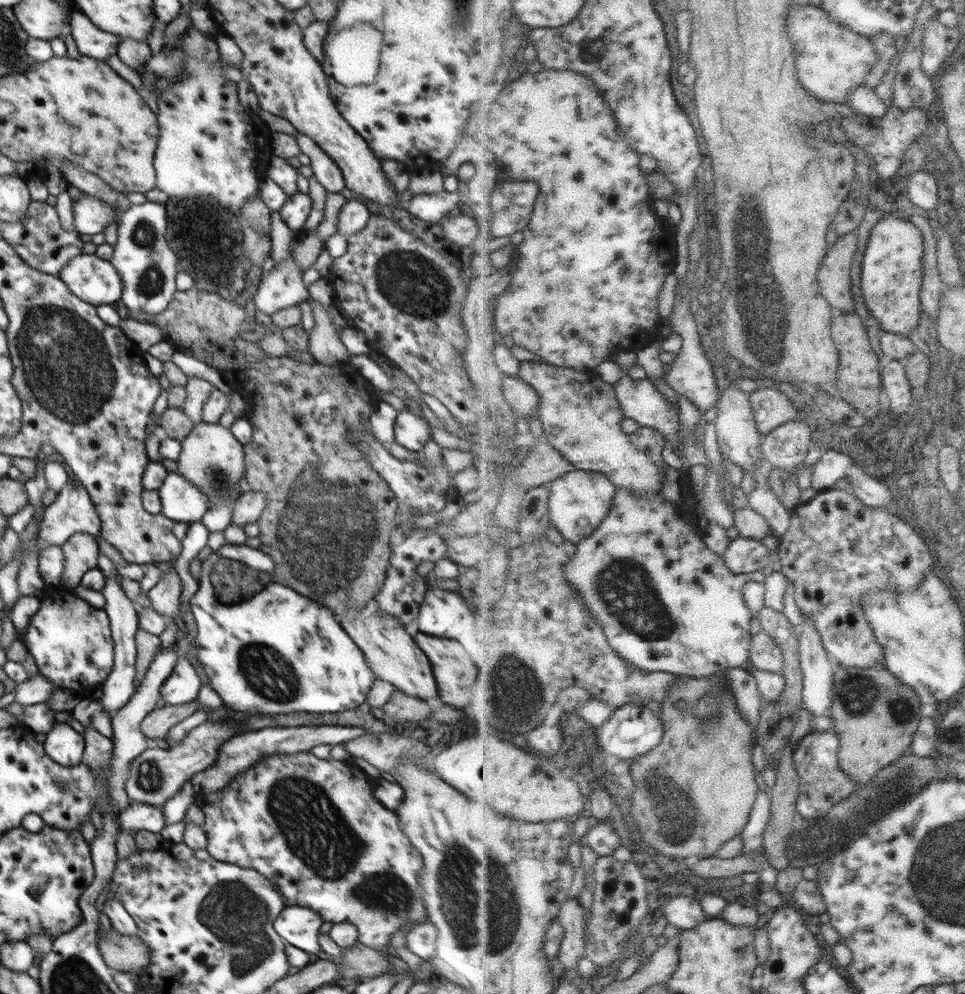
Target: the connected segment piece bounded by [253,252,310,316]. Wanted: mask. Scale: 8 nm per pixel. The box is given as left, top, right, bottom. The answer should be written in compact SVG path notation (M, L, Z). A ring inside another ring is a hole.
M293 252L291 258L275 264L272 271L262 276L258 291L253 297L257 309L268 316L309 299L309 292L302 272L293 258Z

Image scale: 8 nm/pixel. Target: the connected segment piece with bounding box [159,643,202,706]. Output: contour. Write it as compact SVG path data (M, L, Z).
M181 643L176 644L175 649L179 654L178 662L174 666L172 674L162 683L161 698L168 706L180 706L185 702L197 700L201 689L200 676L194 666L184 657Z

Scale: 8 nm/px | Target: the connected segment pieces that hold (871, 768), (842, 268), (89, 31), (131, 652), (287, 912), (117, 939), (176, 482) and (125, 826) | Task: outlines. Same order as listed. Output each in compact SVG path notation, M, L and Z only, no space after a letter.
M837 663L832 718L841 736L842 768L860 785L912 750L922 720L922 698L918 691L890 669L848 667Z
M852 231L840 238L836 246L829 249L829 255L823 264L819 282L822 294L828 297L834 309L854 312L854 290L852 290L852 266L858 252L858 233Z
M73 7L71 13L71 34L81 55L105 61L117 54L120 38L100 30L80 10Z
M99 553L97 568L100 569L105 575L105 587L101 590L100 594L104 595L106 601L106 605L104 606L103 610L109 617L111 635L115 648L115 663L111 673L107 676L107 679L103 684L102 698L98 701L100 701L102 706L104 706L104 708L111 713L122 708L135 692L135 662L137 657L135 634L139 629L137 616L139 608L126 596L126 593L122 590L119 583L119 578L122 576L120 576L116 572L116 569L114 569L115 565L116 564L108 559L108 557Z
M291 905L280 912L273 922L273 927L285 943L316 954L320 952L318 930L323 921L323 918L314 910Z
M102 926L96 932L96 946L105 963L115 972L141 970L151 962L148 946L137 935L120 935L113 927L102 932Z
M169 473L158 492L162 503L161 516L168 517L175 522L201 522L202 517L209 509L209 500L206 493L178 473Z
M134 803L128 806L128 809L120 812L118 817L118 832L148 832L160 833L166 827L162 810L159 807Z

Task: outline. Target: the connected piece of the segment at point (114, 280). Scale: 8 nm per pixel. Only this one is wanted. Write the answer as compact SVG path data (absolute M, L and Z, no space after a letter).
M82 253L75 256L58 278L80 300L93 304L115 304L123 295L121 276L114 265L107 260L99 259L94 253Z

